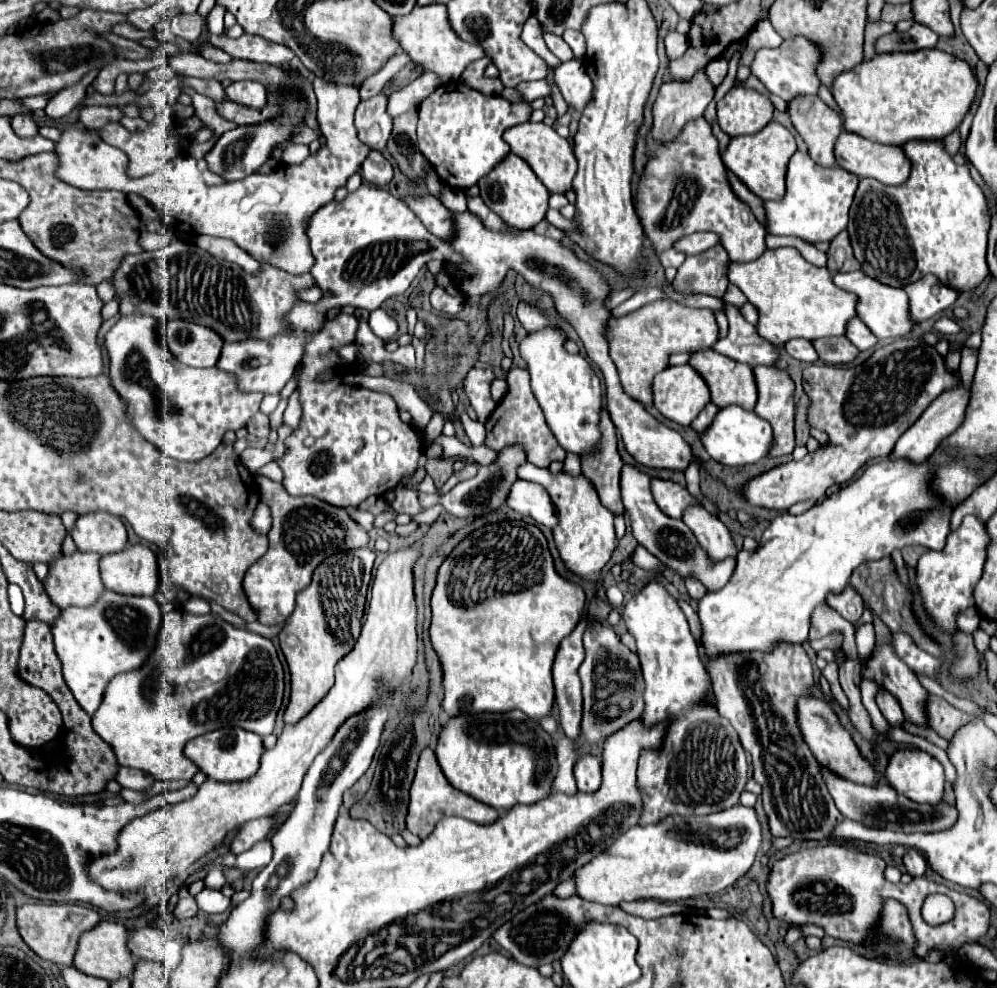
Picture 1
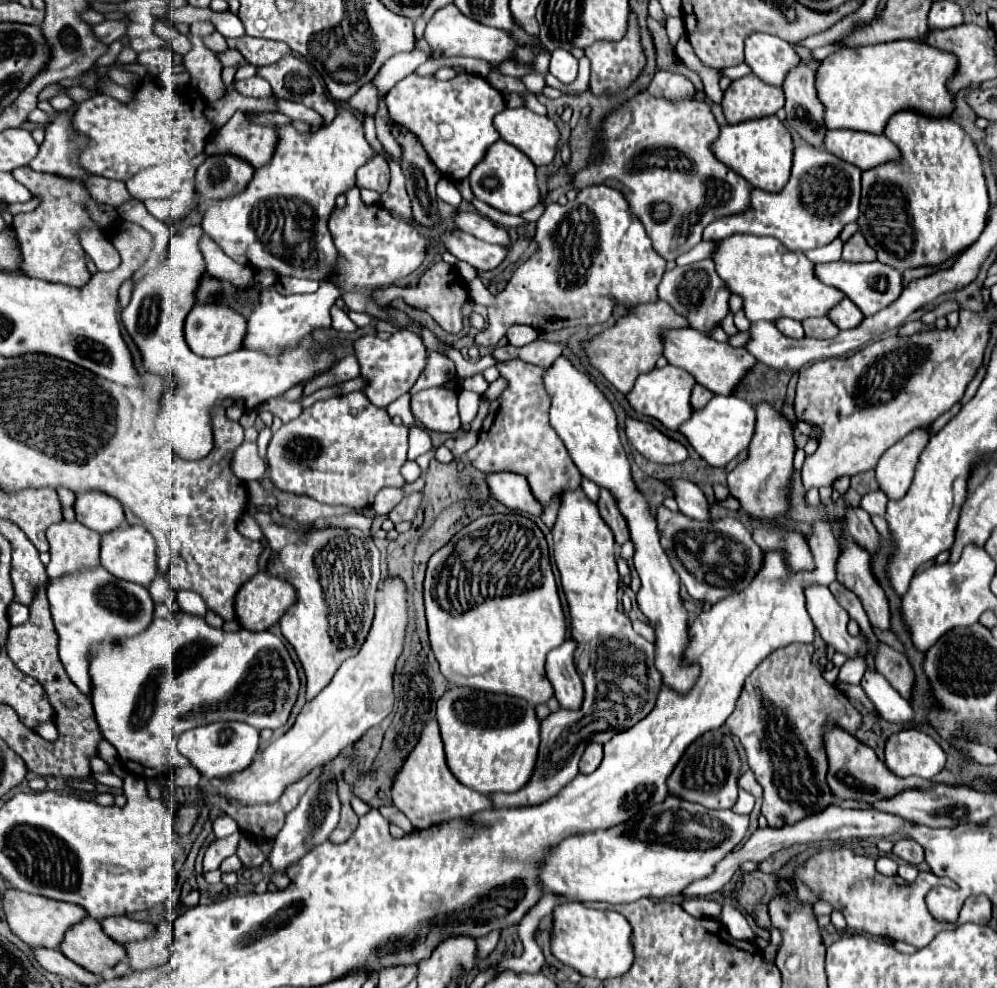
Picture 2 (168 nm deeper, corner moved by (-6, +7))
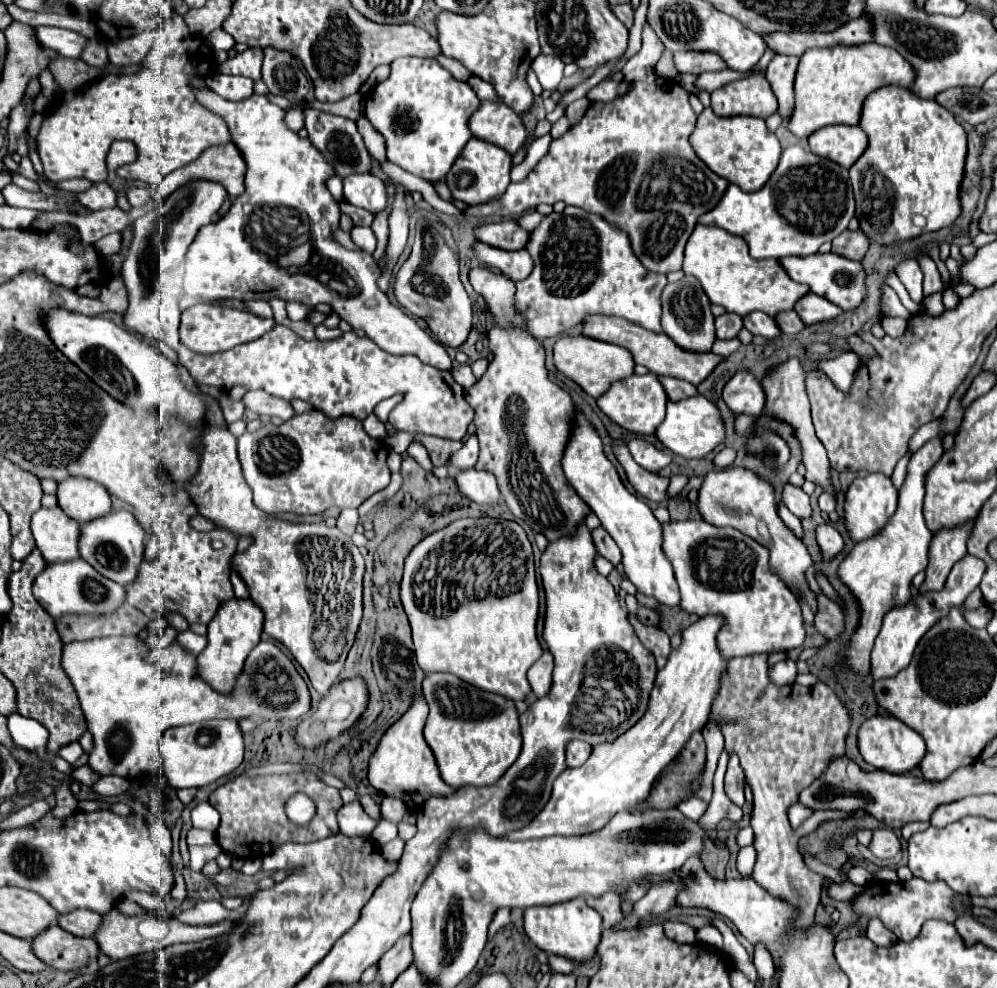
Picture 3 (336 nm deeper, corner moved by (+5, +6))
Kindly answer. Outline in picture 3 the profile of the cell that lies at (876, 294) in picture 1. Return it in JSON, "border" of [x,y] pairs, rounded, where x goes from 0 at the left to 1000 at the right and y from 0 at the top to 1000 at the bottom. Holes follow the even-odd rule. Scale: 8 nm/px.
{"border":[[[816,256],[810,260],[790,260],[790,262],[780,262],[780,264],[786,270],[786,274],[790,274],[792,282],[796,282],[798,286],[808,286],[814,297],[835,305],[837,309],[841,309],[847,315],[857,313],[867,305],[869,276],[867,276],[863,264],[855,264],[855,262],[849,262],[839,256],[824,256],[824,258]]]}

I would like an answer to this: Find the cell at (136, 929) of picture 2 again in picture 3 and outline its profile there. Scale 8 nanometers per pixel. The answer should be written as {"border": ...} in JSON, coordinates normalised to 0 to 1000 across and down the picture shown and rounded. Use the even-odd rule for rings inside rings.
{"border":[[[72,922],[56,928],[56,936],[78,948],[92,948],[100,938],[100,926],[94,922]]]}

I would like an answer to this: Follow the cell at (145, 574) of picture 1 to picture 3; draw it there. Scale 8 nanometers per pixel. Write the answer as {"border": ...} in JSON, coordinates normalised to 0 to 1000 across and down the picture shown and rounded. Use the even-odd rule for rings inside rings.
{"border":[[[112,517],[100,525],[92,525],[80,533],[80,564],[88,568],[104,584],[128,592],[136,586],[138,574],[144,568],[144,548],[146,537],[136,529],[136,523],[130,517]]]}

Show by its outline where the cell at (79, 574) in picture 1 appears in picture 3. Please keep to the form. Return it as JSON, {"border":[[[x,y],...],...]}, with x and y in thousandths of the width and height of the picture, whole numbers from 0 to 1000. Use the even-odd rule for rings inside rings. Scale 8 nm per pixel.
{"border":[[[40,513],[32,521],[32,541],[36,546],[36,554],[42,558],[46,570],[70,568],[78,566],[78,541],[80,529],[64,521],[60,513]]]}

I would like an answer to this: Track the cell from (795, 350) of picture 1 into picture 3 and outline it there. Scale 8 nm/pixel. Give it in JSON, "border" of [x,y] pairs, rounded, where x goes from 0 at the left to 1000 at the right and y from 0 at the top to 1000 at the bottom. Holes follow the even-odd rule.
{"border":[[[754,315],[754,319],[746,319],[746,331],[754,337],[754,339],[766,339],[770,343],[782,339],[780,329],[776,327],[776,323],[772,319],[766,319],[762,315]]]}

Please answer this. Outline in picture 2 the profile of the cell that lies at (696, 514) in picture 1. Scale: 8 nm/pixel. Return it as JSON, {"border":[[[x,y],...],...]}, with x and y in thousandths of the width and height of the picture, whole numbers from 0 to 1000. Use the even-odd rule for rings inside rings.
{"border":[[[679,484],[671,486],[671,490],[675,492],[677,504],[681,508],[681,518],[685,518],[689,524],[695,524],[701,528],[713,526],[711,508],[699,490],[695,490],[691,486],[679,486]]]}

